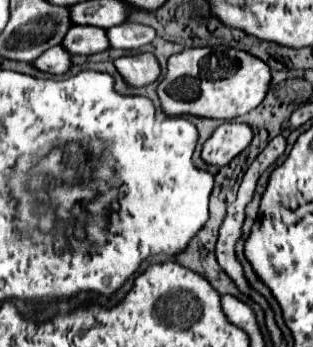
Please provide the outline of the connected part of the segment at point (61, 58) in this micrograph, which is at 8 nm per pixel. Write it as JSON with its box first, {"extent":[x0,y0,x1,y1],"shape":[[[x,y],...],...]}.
{"extent":[33,46,71,74],"shape":[[[55,46],[47,52],[43,52],[33,66],[41,72],[49,72],[49,74],[65,74],[71,68],[71,56],[67,56],[67,52],[63,52],[61,46]]]}

